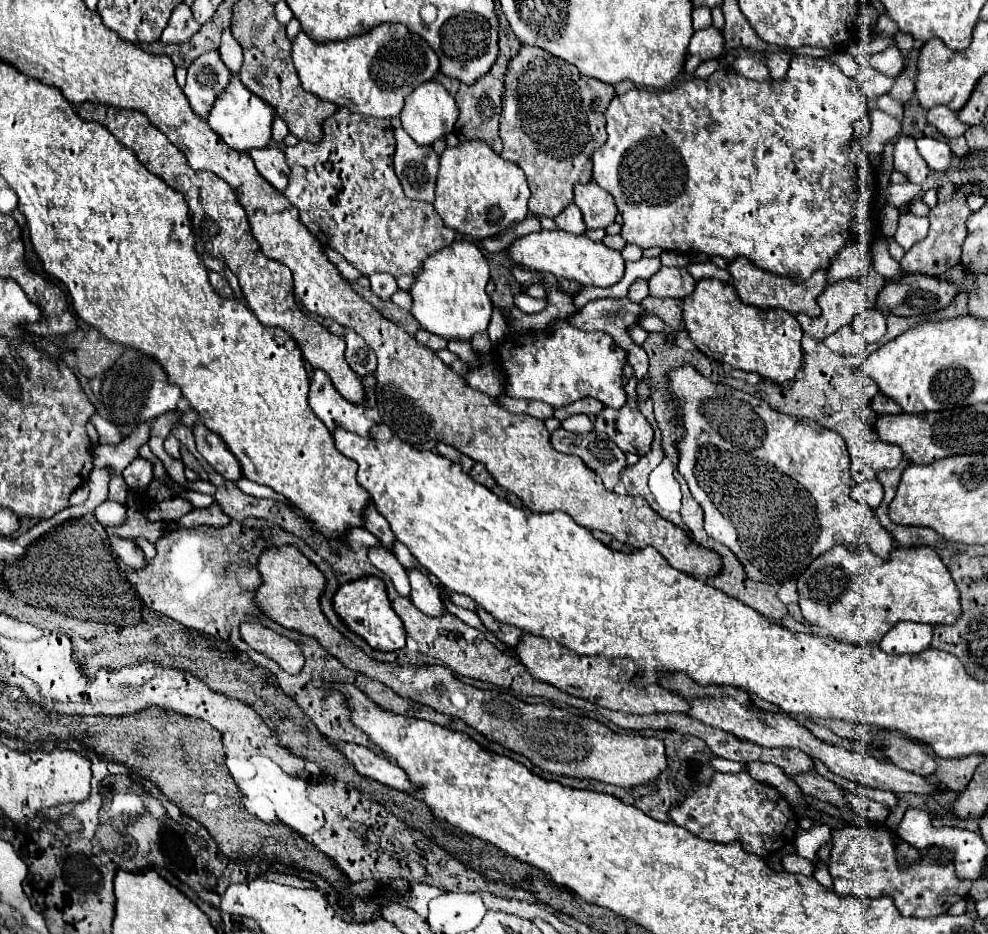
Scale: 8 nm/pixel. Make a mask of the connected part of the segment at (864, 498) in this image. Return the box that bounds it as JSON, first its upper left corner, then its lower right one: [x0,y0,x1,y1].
[851,480,883,508]

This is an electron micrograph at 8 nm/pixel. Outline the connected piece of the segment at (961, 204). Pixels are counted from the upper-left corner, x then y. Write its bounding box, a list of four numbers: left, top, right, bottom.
[901,176,971,276]

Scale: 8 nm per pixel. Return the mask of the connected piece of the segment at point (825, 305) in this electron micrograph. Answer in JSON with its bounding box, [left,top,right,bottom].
[797,278,869,340]

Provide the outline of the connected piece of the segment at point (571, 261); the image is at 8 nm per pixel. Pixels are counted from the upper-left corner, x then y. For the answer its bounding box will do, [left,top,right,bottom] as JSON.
[507,230,625,286]

